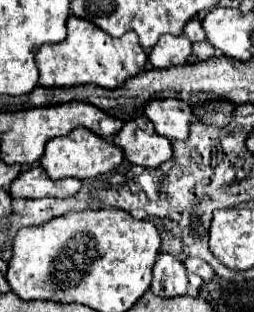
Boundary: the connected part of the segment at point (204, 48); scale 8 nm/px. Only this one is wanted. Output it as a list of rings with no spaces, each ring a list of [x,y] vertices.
[[[205,40],[205,42],[193,44],[193,56],[195,56],[195,58],[191,58],[191,62],[195,62],[195,60],[207,60],[207,58],[211,58],[211,56],[217,56],[217,52],[215,52],[215,48]]]

